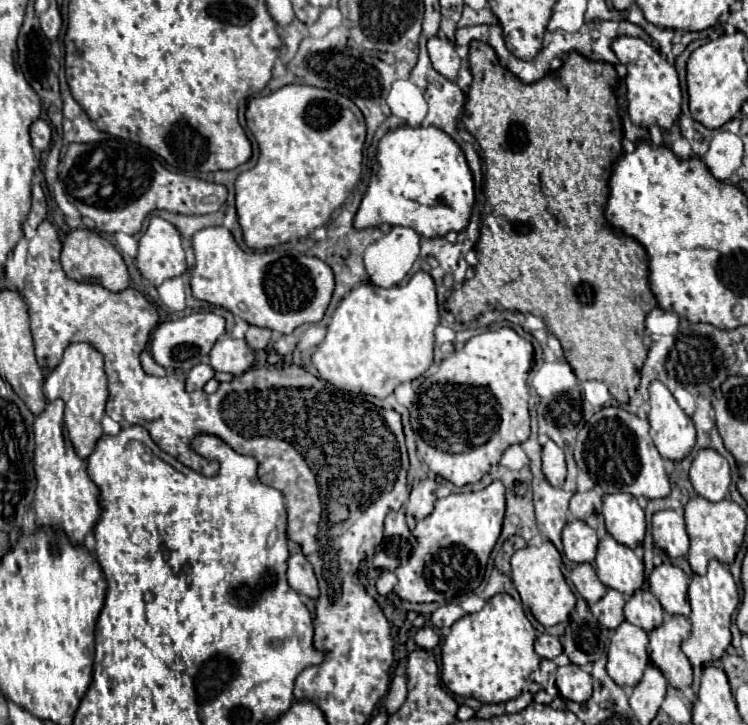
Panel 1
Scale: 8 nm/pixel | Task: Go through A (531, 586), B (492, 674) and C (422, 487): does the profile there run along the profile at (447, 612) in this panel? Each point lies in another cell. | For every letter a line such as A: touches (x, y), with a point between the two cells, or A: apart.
A: apart
B: touches (454, 622)
C: apart

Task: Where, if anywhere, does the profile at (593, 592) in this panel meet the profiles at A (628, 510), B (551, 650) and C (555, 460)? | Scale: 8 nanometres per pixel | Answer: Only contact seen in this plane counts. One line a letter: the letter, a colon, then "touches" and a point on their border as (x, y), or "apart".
A: apart
B: apart
C: apart

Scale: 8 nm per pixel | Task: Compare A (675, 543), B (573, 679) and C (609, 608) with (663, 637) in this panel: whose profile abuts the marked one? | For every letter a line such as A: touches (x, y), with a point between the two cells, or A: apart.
A: apart
B: apart
C: apart

